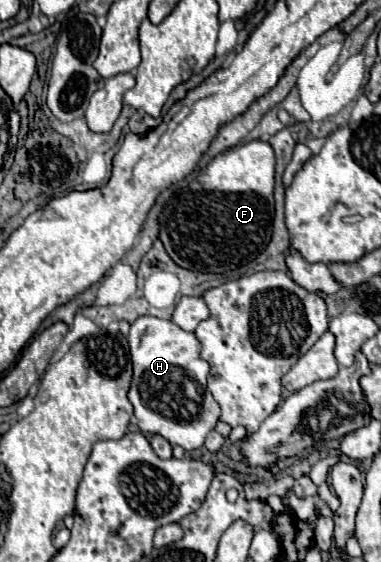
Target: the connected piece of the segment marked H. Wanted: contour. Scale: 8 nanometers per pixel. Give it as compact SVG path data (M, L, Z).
M141 316L131 324L127 340L133 362L129 400L141 432L161 434L167 442L179 444L185 450L201 448L205 436L219 420L219 404L207 390L209 364L199 356L197 336L181 330L171 320Z

